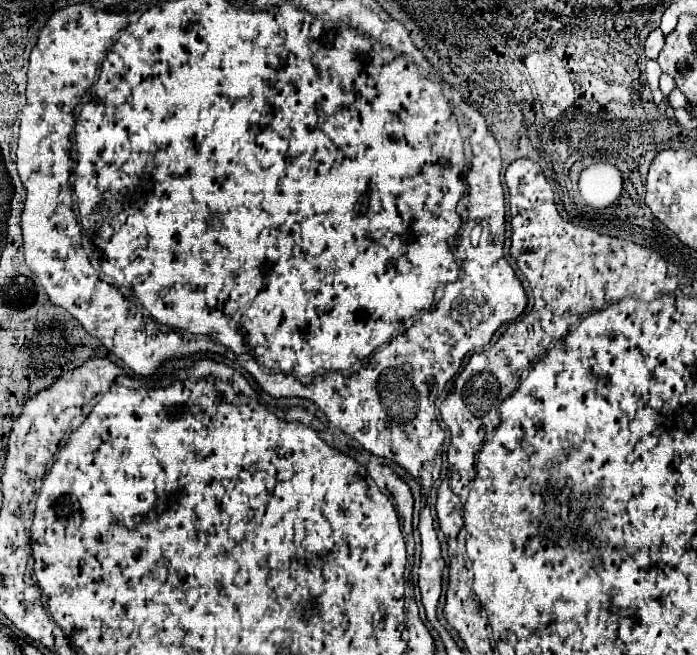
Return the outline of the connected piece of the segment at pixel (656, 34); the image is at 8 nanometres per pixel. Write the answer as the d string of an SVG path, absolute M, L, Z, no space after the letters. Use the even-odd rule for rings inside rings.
M656 28L656 30L652 30L650 36L646 38L646 44L644 44L646 56L648 56L650 60L656 60L662 48L664 48L664 36L662 36L662 30Z

